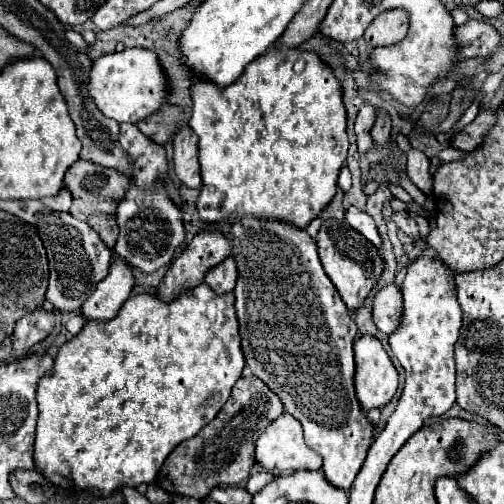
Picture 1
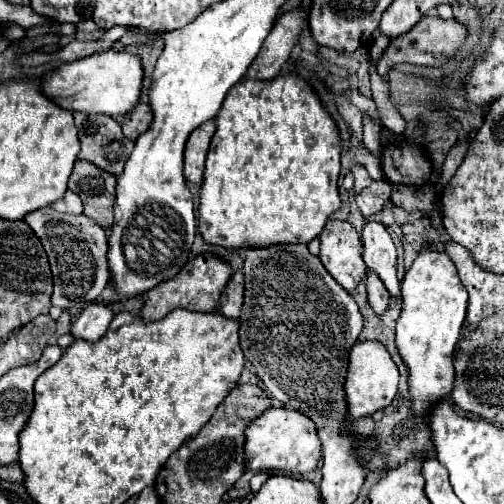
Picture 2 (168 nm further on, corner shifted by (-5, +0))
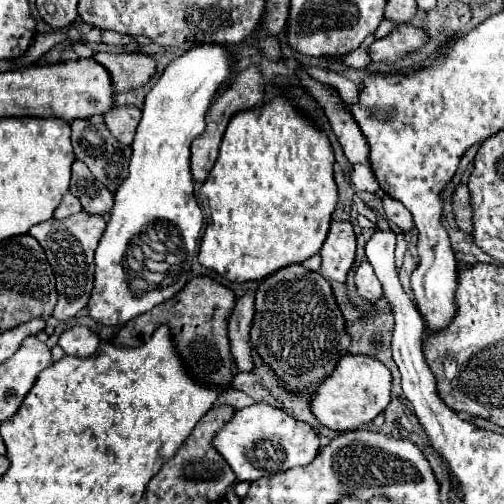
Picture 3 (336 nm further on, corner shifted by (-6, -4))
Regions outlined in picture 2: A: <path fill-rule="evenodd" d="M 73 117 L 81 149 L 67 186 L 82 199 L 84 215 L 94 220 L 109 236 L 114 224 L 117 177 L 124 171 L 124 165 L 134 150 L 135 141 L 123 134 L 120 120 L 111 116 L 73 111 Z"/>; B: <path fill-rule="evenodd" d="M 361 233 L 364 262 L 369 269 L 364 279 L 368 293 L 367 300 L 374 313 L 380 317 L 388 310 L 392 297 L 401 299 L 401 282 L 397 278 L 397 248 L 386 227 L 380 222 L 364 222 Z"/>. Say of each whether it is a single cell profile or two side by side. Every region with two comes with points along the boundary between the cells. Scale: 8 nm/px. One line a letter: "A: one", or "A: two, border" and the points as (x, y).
A: two, border (78, 159), (86, 159), (117, 176)
B: two, border (369, 271), (372, 271), (381, 280), (391, 297)

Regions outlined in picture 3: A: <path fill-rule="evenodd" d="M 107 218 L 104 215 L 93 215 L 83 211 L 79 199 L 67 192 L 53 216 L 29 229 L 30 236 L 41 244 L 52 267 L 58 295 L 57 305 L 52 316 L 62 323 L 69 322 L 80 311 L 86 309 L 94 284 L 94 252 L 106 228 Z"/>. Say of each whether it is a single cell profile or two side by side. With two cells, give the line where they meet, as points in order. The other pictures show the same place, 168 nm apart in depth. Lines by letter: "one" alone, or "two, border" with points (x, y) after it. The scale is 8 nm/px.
A: two, border (82, 211), (62, 219), (54, 219), (52, 216)

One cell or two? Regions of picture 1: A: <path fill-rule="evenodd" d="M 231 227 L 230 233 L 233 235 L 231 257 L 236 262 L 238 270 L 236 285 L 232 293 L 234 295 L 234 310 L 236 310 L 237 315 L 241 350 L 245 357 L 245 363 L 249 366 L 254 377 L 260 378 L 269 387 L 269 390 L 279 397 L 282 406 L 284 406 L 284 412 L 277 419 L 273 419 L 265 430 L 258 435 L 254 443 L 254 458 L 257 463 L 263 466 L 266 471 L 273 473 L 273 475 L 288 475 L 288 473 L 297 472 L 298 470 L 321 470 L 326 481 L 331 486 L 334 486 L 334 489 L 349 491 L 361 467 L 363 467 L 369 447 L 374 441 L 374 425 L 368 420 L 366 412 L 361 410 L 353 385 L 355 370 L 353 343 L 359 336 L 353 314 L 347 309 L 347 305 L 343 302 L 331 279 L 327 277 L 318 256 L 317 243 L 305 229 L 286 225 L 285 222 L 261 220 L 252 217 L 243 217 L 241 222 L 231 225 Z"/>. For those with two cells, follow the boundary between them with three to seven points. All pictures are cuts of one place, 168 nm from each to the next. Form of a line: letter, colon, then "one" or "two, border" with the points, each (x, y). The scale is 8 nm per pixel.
A: two, border (284, 411), (290, 413), (301, 424), (304, 442), (320, 456), (321, 469)

